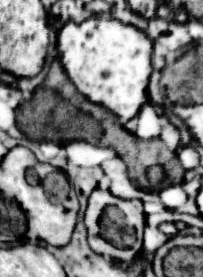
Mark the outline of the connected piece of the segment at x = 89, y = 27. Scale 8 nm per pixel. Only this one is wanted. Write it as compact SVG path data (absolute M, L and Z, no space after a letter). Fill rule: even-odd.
M90 17L82 23L68 21L58 33L58 53L70 81L92 103L106 107L124 121L136 117L142 105L148 103L148 81L154 71L152 49L144 31L112 17Z

